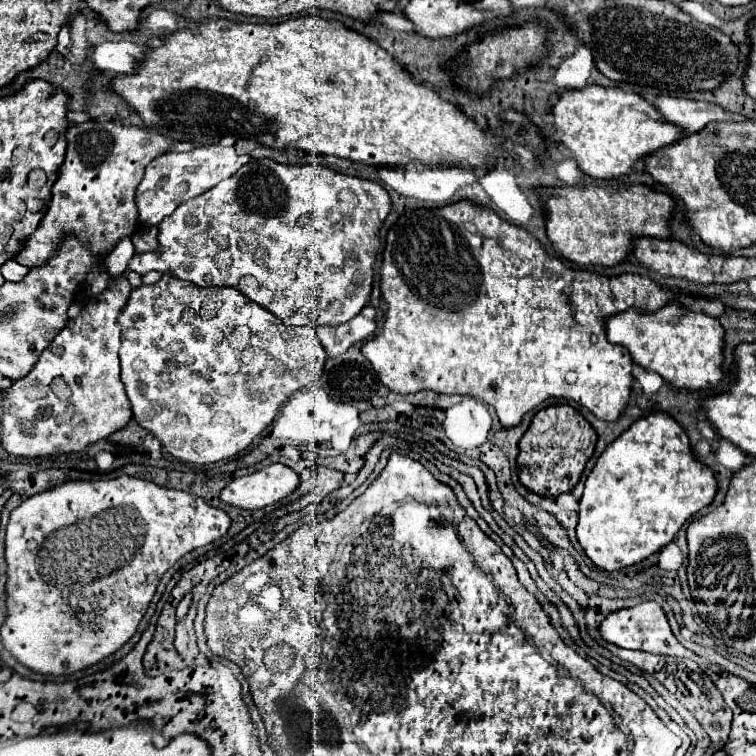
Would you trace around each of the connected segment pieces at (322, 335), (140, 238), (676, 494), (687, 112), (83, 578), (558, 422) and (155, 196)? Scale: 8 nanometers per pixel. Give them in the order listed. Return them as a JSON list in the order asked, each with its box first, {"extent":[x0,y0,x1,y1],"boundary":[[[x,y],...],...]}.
[{"extent":[315,315,377,357],"boundary":[[[357,315],[351,321],[341,323],[337,327],[315,327],[315,333],[323,343],[327,355],[337,357],[357,341],[365,341],[375,329],[377,329],[375,319],[365,319],[363,315]]]},{"extent":[133,227,157,253],"boundary":[[[149,227],[149,229],[143,229],[139,233],[135,233],[133,237],[133,245],[137,249],[137,253],[145,253],[145,251],[155,251],[157,249],[157,229],[155,227]]]},{"extent":[577,413,715,571],"boundary":[[[651,413],[647,417],[637,419],[619,439],[615,439],[605,449],[605,453],[595,463],[591,475],[585,481],[585,491],[581,497],[577,539],[585,555],[597,567],[605,571],[629,567],[671,543],[677,531],[691,515],[713,503],[715,493],[715,473],[693,457],[685,429],[669,413]]]},{"extent":[653,97,735,133],"boundary":[[[657,97],[653,103],[667,117],[667,121],[683,127],[687,133],[699,133],[703,127],[715,121],[735,119],[723,107],[707,101],[693,101],[685,97]]]},{"extent":[1,475,229,675],"boundary":[[[121,475],[115,479],[67,481],[35,493],[11,511],[5,537],[9,617],[1,639],[11,655],[43,675],[81,671],[127,643],[137,631],[165,571],[185,553],[213,543],[229,529],[229,515],[197,495]]]},{"extent":[519,405,595,497],"boundary":[[[551,405],[547,409],[541,409],[519,441],[519,479],[529,491],[541,497],[557,497],[561,493],[567,493],[579,483],[583,469],[595,451],[595,445],[595,429],[571,405]]]},{"extent":[137,145,251,225],"boundary":[[[203,145],[189,153],[165,153],[153,159],[147,169],[141,185],[137,187],[137,207],[139,207],[139,223],[143,225],[159,225],[165,217],[169,217],[179,203],[195,199],[215,187],[219,179],[227,179],[237,173],[245,163],[251,161],[251,155],[237,155],[235,147],[221,145]]]}]

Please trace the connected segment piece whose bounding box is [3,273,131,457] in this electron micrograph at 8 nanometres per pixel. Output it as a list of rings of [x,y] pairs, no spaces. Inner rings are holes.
[[[117,275],[113,285],[93,297],[79,317],[71,319],[67,327],[51,341],[51,345],[41,353],[33,371],[13,381],[11,389],[3,391],[3,447],[7,453],[17,457],[47,457],[53,453],[71,453],[81,451],[89,443],[99,439],[107,439],[117,429],[125,427],[131,421],[131,403],[127,401],[123,383],[121,383],[121,369],[119,369],[119,313],[123,305],[127,305],[129,295],[129,281],[127,275]]]

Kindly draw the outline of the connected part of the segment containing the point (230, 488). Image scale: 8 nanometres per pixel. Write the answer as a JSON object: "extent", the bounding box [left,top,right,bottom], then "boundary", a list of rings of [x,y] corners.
{"extent":[221,463,299,509],"boundary":[[[273,463],[261,471],[231,481],[221,491],[221,501],[243,509],[261,509],[293,493],[297,485],[299,475],[291,467]]]}

